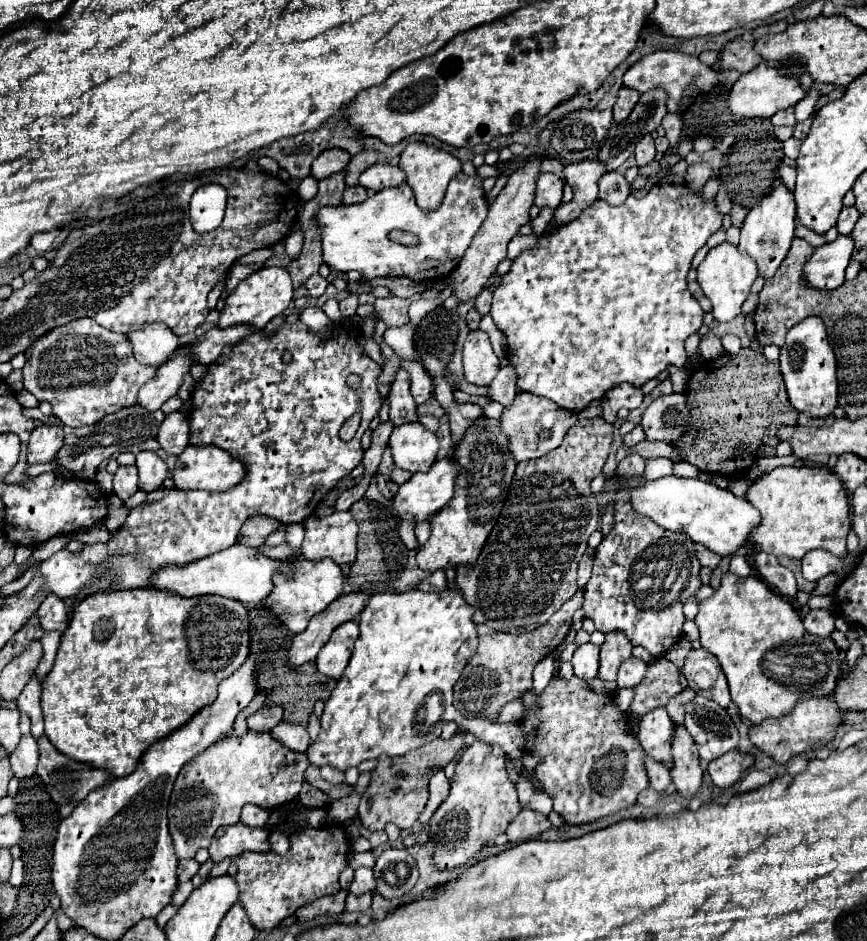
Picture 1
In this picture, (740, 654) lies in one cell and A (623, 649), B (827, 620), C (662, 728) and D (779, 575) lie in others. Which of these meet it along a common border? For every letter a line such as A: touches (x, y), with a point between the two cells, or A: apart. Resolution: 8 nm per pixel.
A: apart
B: touches (804, 627)
C: apart
D: touches (772, 588)

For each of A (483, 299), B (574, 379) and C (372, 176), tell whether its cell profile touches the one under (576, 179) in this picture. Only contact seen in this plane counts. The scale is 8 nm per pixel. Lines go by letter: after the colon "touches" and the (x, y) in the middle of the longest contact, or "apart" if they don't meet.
A: apart
B: touches (579, 215)
C: apart

